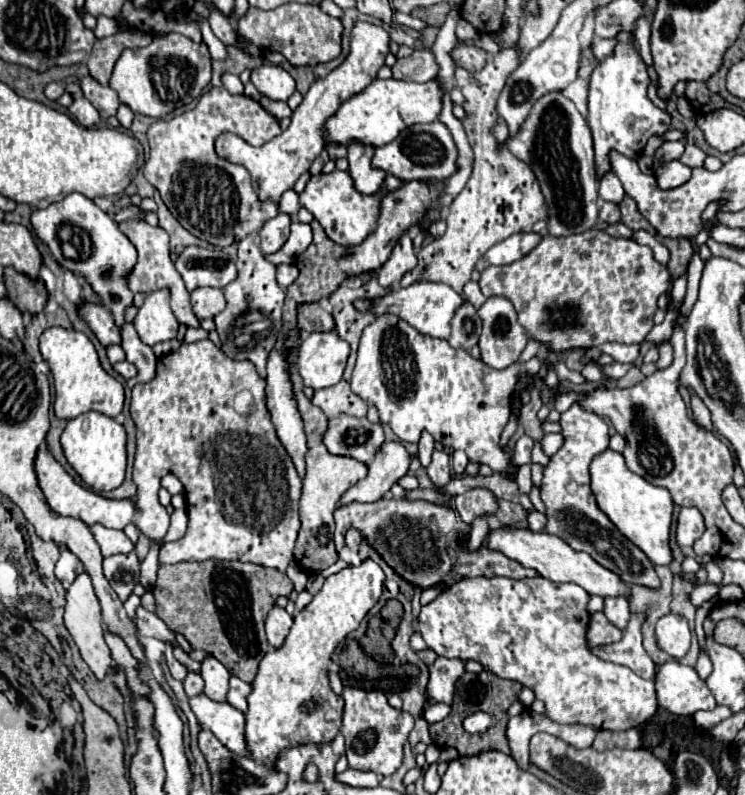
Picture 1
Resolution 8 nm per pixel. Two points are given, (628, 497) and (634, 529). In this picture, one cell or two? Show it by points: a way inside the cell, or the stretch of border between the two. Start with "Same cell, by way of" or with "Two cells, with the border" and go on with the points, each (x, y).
Same cell, by way of (636, 512)

